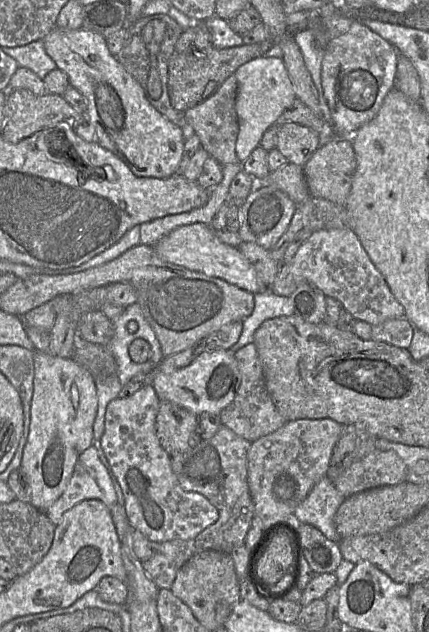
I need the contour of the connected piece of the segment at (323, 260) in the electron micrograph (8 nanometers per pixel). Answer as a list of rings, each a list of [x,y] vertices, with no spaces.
[[[350,227],[312,233],[291,261],[281,265],[269,289],[273,294],[289,297],[303,281],[312,283],[325,297],[332,297],[340,302],[356,321],[365,321],[374,326],[387,320],[404,318],[403,306],[396,300]]]

